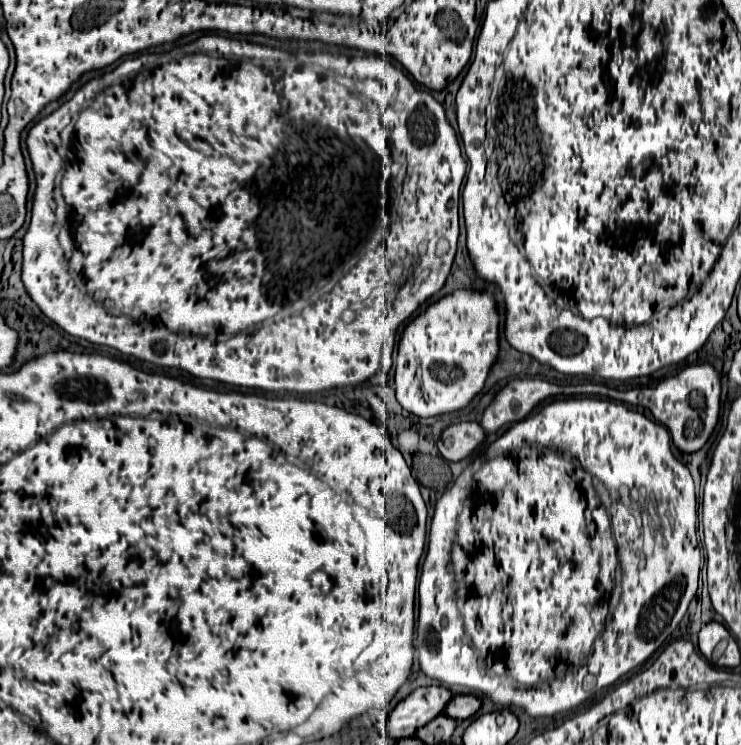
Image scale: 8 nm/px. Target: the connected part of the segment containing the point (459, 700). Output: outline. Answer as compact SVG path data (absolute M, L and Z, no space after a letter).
M466 694L466 696L454 696L448 704L448 708L444 710L446 716L452 716L456 720L464 720L464 718L470 718L472 714L476 714L480 710L482 702L480 698L472 696L472 694Z

